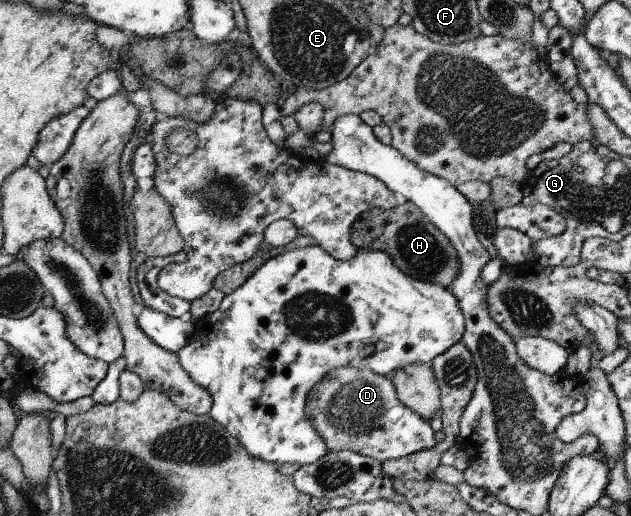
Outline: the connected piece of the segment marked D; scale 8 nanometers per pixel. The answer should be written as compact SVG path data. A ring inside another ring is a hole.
M369 366L335 368L321 382L317 382L308 393L307 404L305 404L307 418L315 426L319 438L323 438L328 451L350 450L383 463L433 448L436 444L430 421L421 418L411 408L407 408L399 400L392 380L387 376L375 374Z

